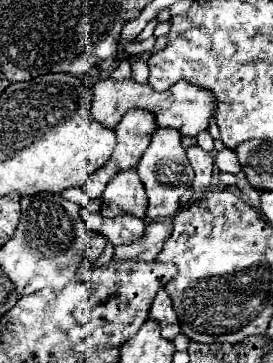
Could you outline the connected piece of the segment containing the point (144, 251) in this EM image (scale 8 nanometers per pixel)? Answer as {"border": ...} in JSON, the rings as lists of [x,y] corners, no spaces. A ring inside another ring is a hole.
{"border":[[[148,222],[146,224],[146,230],[144,230],[144,236],[132,244],[122,244],[122,246],[116,246],[116,252],[114,252],[114,258],[118,260],[148,260],[152,262],[164,242],[170,238],[172,234],[172,224],[170,222]]]}

